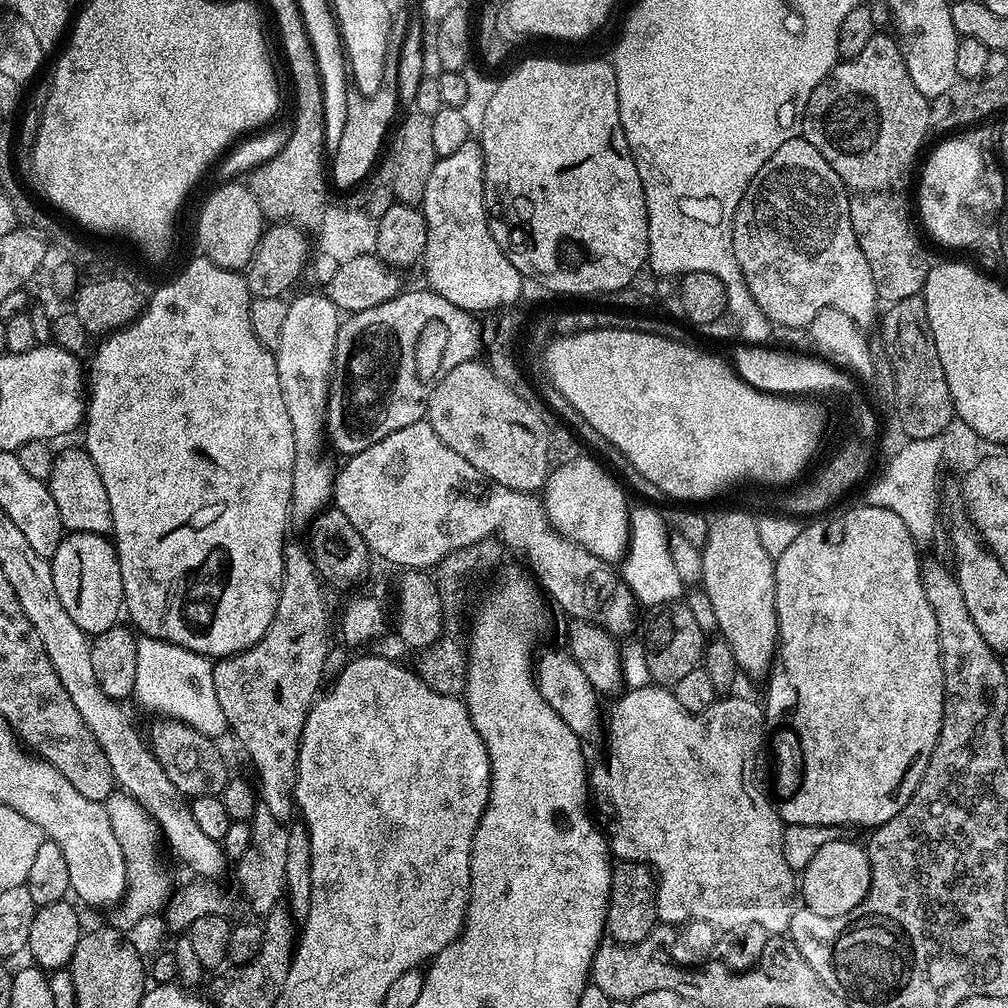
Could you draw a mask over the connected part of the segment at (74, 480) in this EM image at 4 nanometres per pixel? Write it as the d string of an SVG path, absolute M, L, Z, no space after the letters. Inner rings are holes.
M68 448L55 457L50 486L52 497L58 506L61 525L68 532L85 532L91 536L104 538L112 531L110 498L106 498L106 486L102 486L102 474L98 474L87 451L77 448Z

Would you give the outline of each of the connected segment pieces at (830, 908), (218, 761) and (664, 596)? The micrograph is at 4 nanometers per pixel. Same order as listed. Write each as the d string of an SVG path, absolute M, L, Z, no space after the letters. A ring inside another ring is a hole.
M847 838L838 839L823 847L799 877L798 892L801 897L804 895L803 907L810 909L814 914L822 914L822 918L838 918L842 914L850 914L850 910L854 910L854 906L858 906L866 898L870 890L871 873L867 847L863 843L855 844Z
M157 719L146 736L149 748L163 772L180 794L189 799L219 796L224 792L230 773L222 756L219 744L213 737L206 736L193 727L177 720Z
M633 507L628 517L628 551L622 561L622 583L639 603L641 600L644 604L663 606L679 601L685 595L686 585L678 578L678 570L674 570L674 561L670 558L670 528L664 525L655 507L644 507Z

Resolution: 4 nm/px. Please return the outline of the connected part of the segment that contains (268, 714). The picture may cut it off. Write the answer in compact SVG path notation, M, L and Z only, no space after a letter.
M292 542L285 543L282 562L284 563L284 577L282 578L282 586L280 587L280 597L278 598L276 613L270 622L270 626L266 630L266 634L254 646L250 646L246 650L242 650L233 656L217 659L212 665L212 673L214 674L214 690L218 693L218 706L222 706L222 714L226 714L226 722L228 723L229 729L231 729L233 733L236 731L236 736L240 739L241 746L248 751L248 756L252 759L253 766L256 767L256 776L260 779L260 784L258 783L258 796L262 801L262 806L270 810L270 814L274 819L281 822L288 822L293 819L291 816L294 816L296 763L298 762L298 754L300 753L302 726L306 722L309 710L312 709L313 704L315 704L318 699L318 693L321 691L320 683L323 682L324 676L326 677L330 645L328 645L328 608L324 605L323 590L325 591L325 589L322 587L320 575L316 572L311 551L309 551L305 545L303 548L300 544L292 544Z

